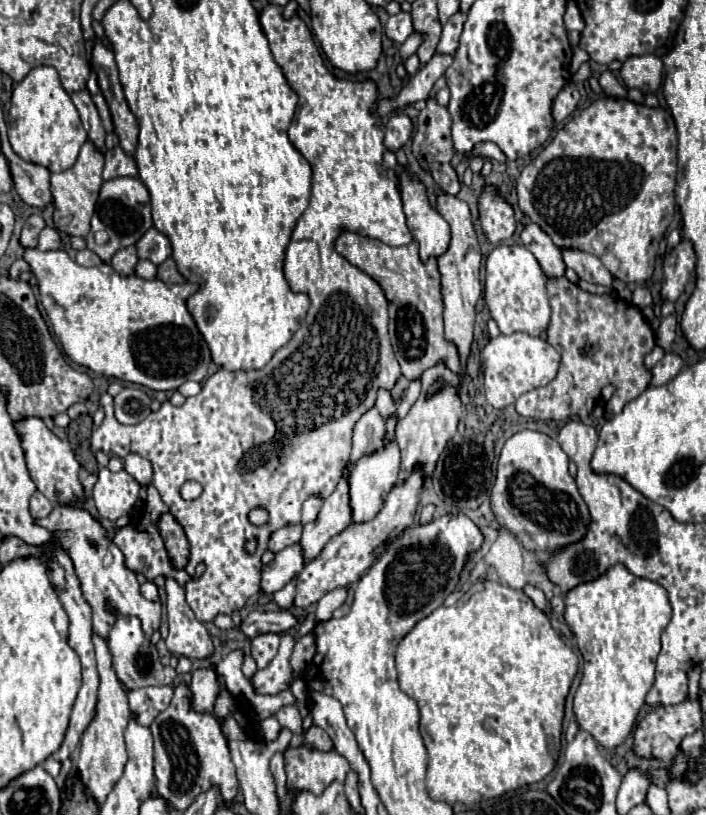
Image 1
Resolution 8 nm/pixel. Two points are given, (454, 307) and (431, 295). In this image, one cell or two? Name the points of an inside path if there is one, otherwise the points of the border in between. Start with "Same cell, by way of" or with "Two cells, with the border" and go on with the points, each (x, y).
Two cells, with the border (438, 259), (438, 269), (441, 273), (441, 292), (444, 302), (444, 335), (448, 341), (453, 341), (457, 345), (461, 364), (465, 367)

